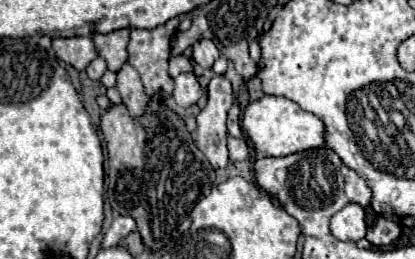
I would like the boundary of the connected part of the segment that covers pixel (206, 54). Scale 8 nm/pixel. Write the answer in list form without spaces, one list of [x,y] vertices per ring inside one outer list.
[[[200,39],[192,45],[192,59],[202,67],[202,69],[210,69],[212,63],[220,57],[216,45],[210,39]]]

